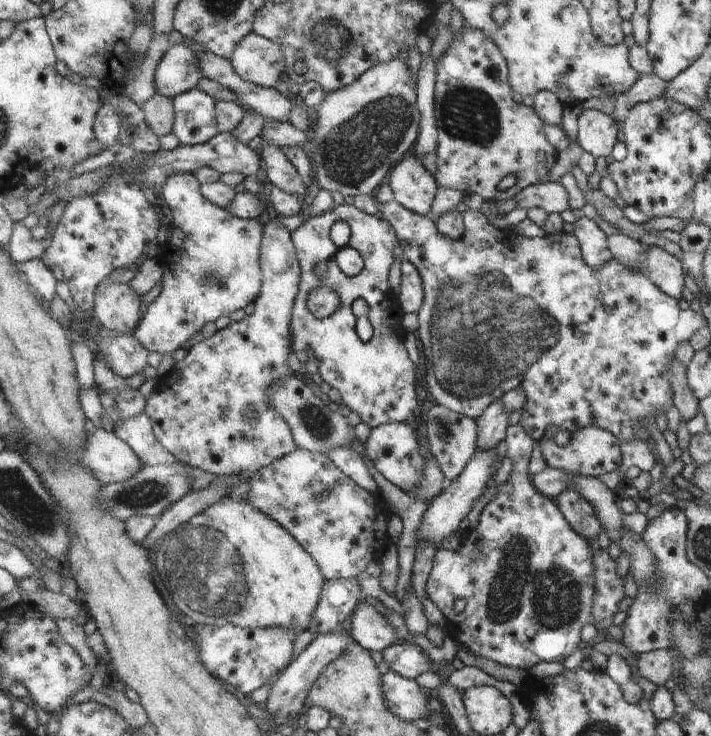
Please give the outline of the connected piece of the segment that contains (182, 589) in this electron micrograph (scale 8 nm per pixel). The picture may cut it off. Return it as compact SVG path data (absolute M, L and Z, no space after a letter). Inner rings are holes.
M231 497L221 498L220 501L214 502L214 505L207 507L206 511L200 512L196 517L189 520L189 522L182 524L179 528L164 536L158 542L153 558L156 572L170 593L177 609L199 625L222 627L226 624L233 623L251 630L256 628L279 627L284 631L288 631L289 629L296 630L299 634L304 630L308 630L308 626L311 625L317 605L320 604L320 598L324 592L324 584L327 581L321 572L321 567L313 558L313 555L309 554L309 551L305 550L305 547L301 546L301 543L284 526L281 526L281 523L273 520L268 514L253 506L249 501L238 501Z

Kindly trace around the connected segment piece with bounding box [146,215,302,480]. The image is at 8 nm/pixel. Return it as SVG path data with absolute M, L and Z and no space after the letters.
M272 216L263 219L264 234L260 265L263 285L255 300L255 311L240 321L219 329L211 338L189 345L187 356L173 367L148 393L146 414L152 420L156 439L182 463L199 467L218 477L237 475L248 480L261 469L298 449L288 422L270 405L268 390L282 379L293 377L289 364L292 350L292 318L300 293L302 266L296 236L279 226Z

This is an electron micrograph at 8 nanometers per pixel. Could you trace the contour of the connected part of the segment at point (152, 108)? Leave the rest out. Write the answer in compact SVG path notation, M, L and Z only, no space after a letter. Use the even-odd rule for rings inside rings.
M156 93L141 105L147 124L158 137L174 132L174 100L168 96Z

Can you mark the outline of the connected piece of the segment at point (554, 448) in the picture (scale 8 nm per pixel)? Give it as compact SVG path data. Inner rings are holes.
M589 425L569 433L569 439L564 446L558 446L553 439L538 440L540 452L546 466L554 469L564 470L567 474L585 475L598 477L604 472L616 470L621 462L620 442L606 430Z

